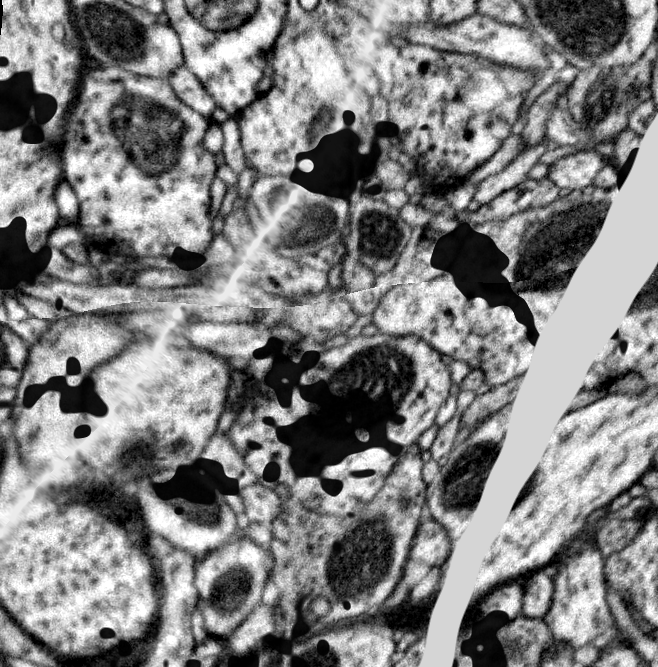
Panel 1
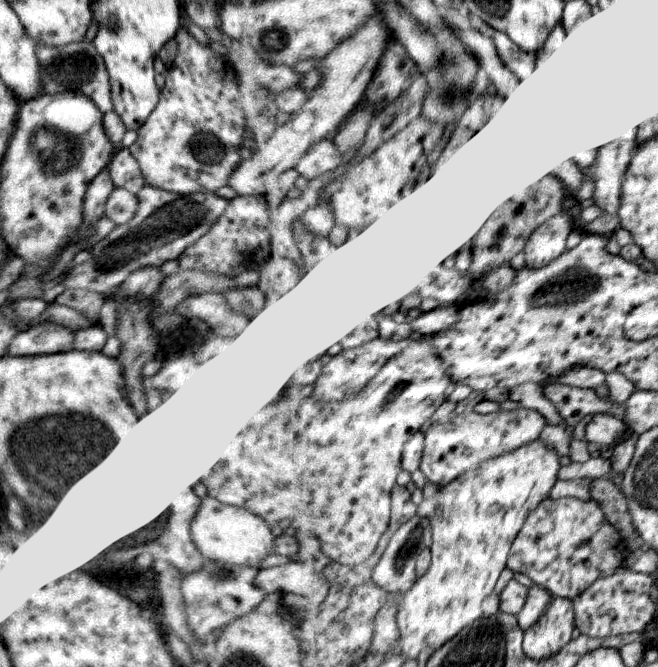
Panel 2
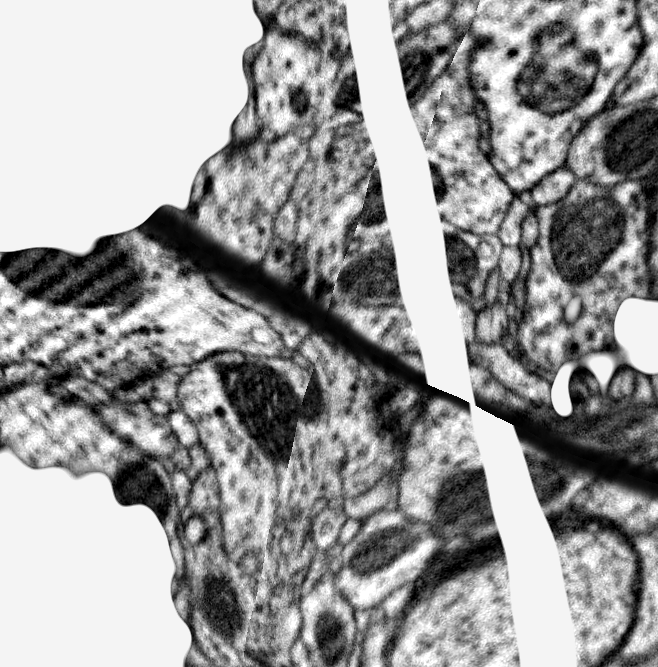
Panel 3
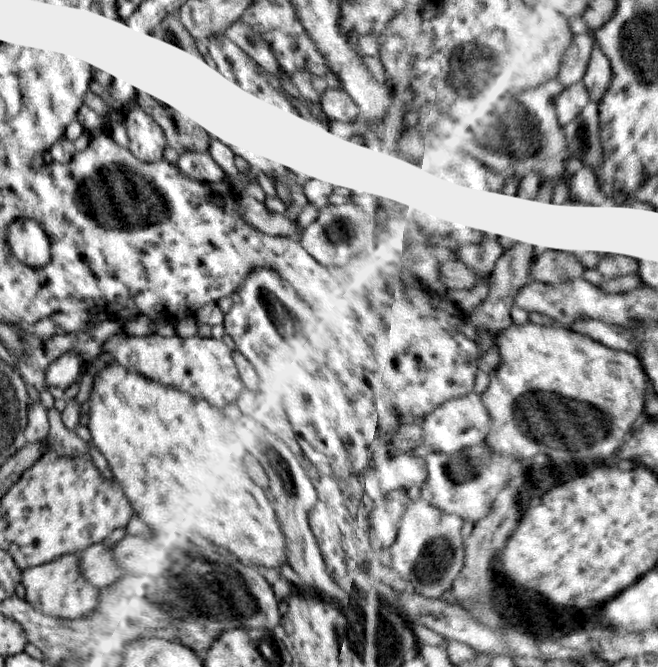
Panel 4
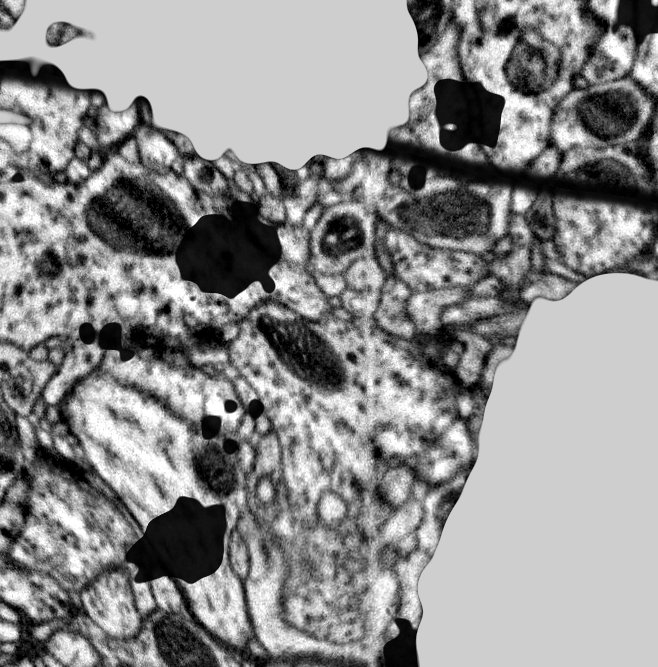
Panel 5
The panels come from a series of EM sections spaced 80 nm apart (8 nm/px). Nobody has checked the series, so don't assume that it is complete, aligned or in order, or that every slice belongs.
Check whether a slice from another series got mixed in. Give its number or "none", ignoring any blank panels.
none

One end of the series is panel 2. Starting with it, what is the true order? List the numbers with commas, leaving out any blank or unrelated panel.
2, 4, 5, 3, 1

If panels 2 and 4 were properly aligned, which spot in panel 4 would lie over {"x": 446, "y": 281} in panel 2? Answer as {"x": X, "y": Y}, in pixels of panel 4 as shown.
{"x": 239, "y": 175}

